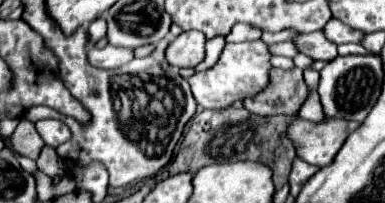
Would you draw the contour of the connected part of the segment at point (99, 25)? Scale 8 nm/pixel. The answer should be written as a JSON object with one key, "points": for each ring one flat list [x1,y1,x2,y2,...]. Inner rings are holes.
{"points":[[99,16,97,20,93,20,93,24,89,24,87,32,89,32,91,44,95,44,95,42,97,42,99,38,103,38,103,36,105,36,105,32,107,32,107,24,105,24,105,20]]}

